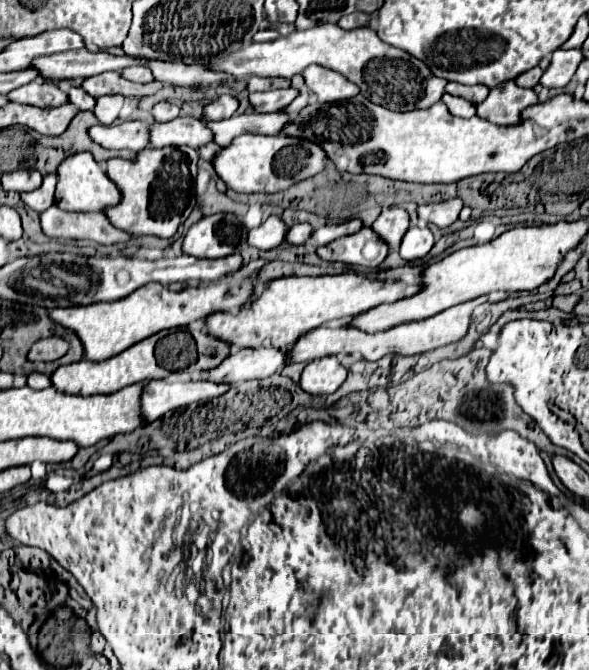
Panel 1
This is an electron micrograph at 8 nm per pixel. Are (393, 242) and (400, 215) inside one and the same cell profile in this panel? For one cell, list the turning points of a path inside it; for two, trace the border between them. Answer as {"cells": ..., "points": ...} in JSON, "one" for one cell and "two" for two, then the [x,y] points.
{"cells":"one","points":[[395,229]]}

